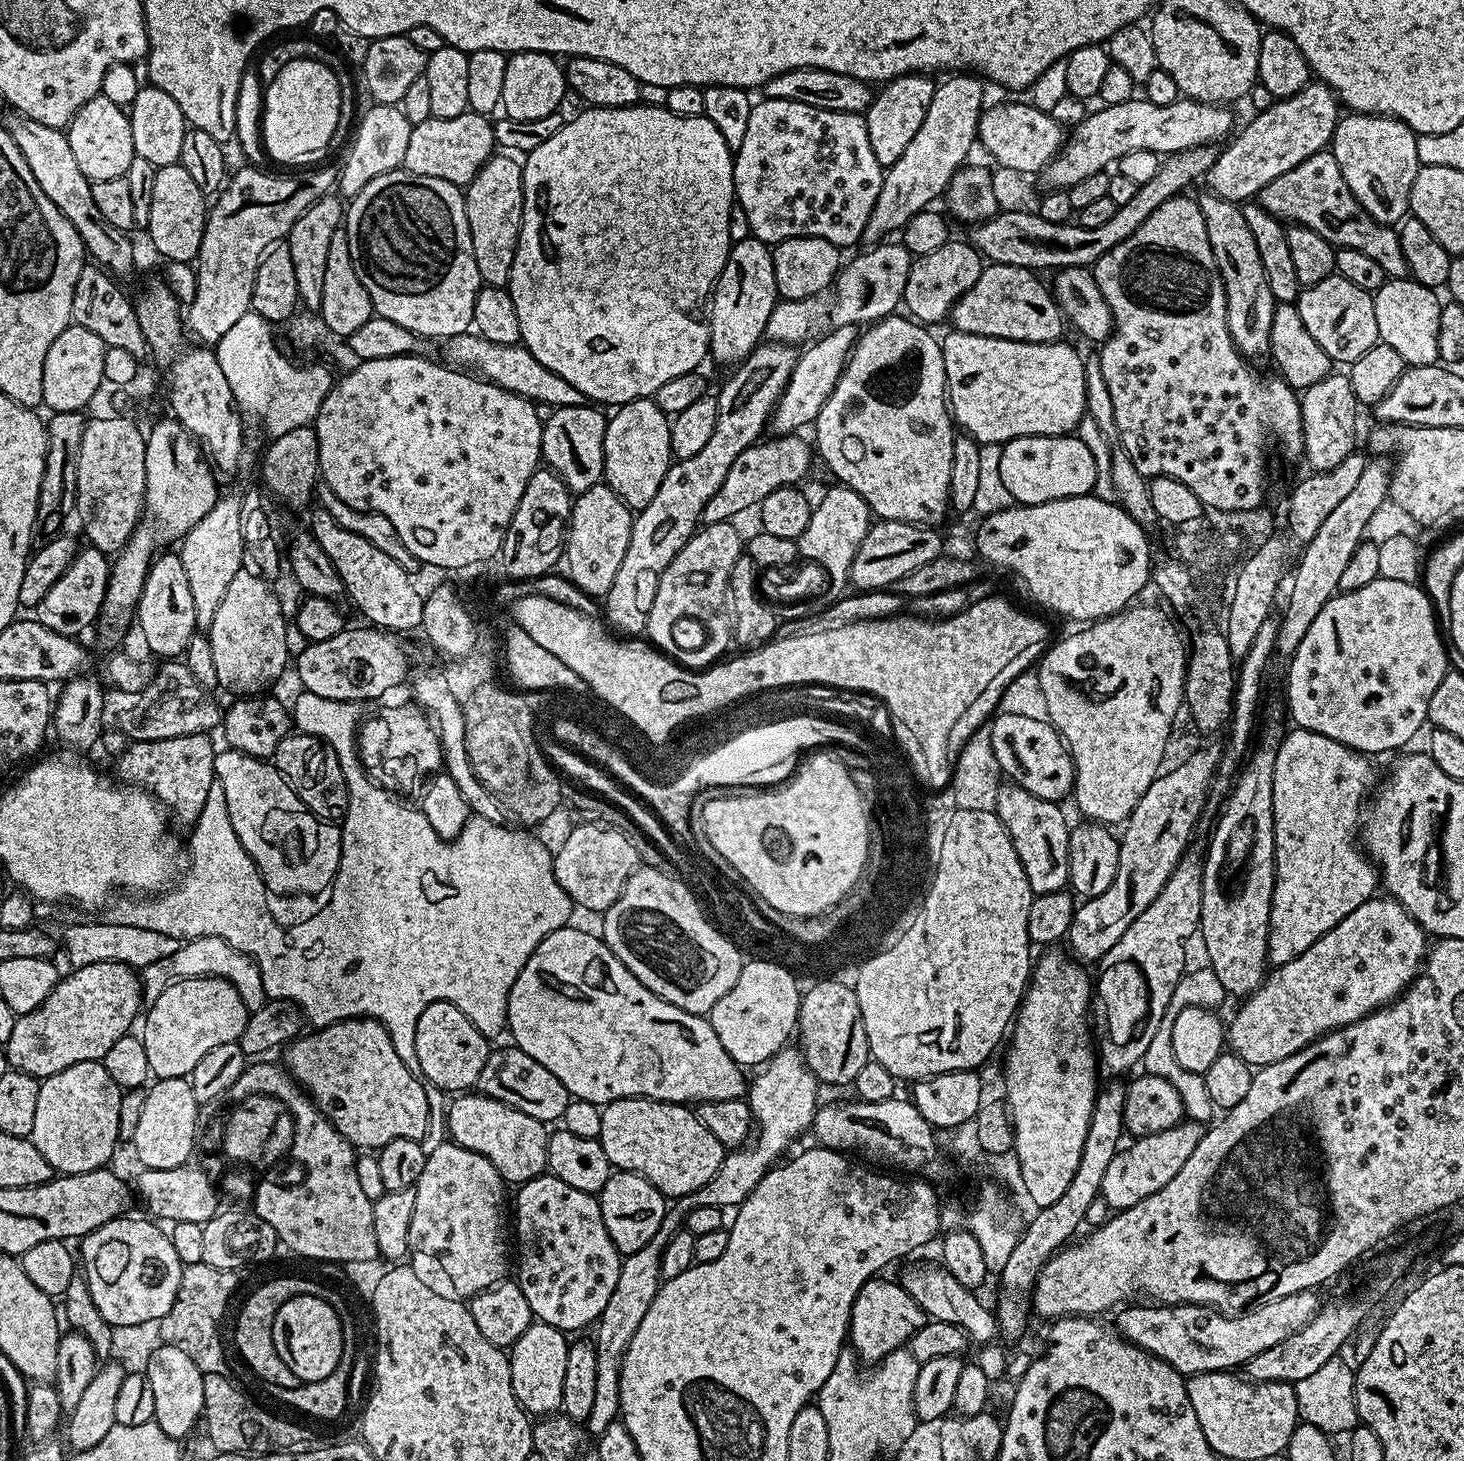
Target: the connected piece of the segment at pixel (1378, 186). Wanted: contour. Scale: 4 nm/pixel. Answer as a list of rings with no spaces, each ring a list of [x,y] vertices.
[[[1352,112],[1339,117],[1333,130],[1330,151],[1346,178],[1346,186],[1360,205],[1380,224],[1396,226],[1409,215],[1410,186],[1422,166],[1416,145],[1417,133],[1393,116],[1371,116]]]

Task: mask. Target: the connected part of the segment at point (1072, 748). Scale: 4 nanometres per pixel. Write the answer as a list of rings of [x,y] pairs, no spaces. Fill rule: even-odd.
[[[1129,606],[1123,612],[1116,612],[1112,616],[1106,616],[1102,620],[1089,623],[1081,632],[1072,632],[1065,638],[1064,644],[1053,643],[1051,647],[1043,653],[1039,661],[1038,677],[1041,682],[1043,697],[1046,698],[1046,710],[1048,720],[1053,728],[1064,738],[1064,743],[1068,746],[1068,751],[1072,753],[1072,765],[1076,767],[1076,783],[1074,785],[1074,797],[1076,804],[1080,807],[1081,817],[1089,821],[1103,824],[1105,826],[1116,826],[1127,821],[1128,815],[1138,806],[1142,794],[1161,775],[1162,767],[1160,763],[1164,760],[1164,748],[1168,744],[1168,739],[1172,736],[1172,719],[1176,716],[1176,711],[1181,711],[1184,704],[1184,673],[1188,666],[1188,656],[1186,655],[1186,640],[1180,637],[1180,632],[1168,621],[1168,616],[1164,612],[1159,612],[1156,608],[1136,608]]]

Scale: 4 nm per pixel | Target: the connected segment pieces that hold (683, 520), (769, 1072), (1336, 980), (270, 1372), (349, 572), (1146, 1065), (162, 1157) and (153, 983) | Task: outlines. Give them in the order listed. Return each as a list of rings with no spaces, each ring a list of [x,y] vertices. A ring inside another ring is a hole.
[[[764,342],[756,347],[718,391],[718,422],[714,422],[710,442],[706,442],[694,458],[673,462],[666,470],[666,478],[662,478],[662,486],[658,486],[658,494],[654,494],[650,506],[635,513],[630,546],[626,546],[622,566],[618,566],[618,574],[614,574],[614,586],[610,586],[608,593],[602,597],[603,619],[617,633],[628,638],[647,633],[650,606],[654,602],[660,574],[666,566],[670,566],[688,539],[696,535],[706,502],[719,497],[722,482],[726,482],[726,474],[730,474],[730,466],[734,466],[734,458],[765,435],[772,411],[786,390],[786,382],[790,382],[797,355],[795,347],[782,343]]]
[[[785,1046],[781,1048],[757,1072],[760,1073],[753,1080],[751,1077],[750,1087],[746,1092],[748,1111],[754,1117],[754,1140],[756,1136],[756,1144],[748,1142],[735,1150],[729,1151],[725,1155],[724,1161],[718,1166],[714,1178],[710,1178],[710,1182],[706,1182],[706,1186],[702,1186],[685,1196],[675,1197],[673,1204],[676,1205],[673,1208],[671,1205],[665,1211],[662,1218],[662,1226],[658,1226],[658,1234],[654,1234],[654,1238],[650,1238],[650,1242],[646,1242],[646,1246],[642,1246],[642,1250],[634,1250],[627,1253],[620,1261],[620,1273],[618,1274],[618,1282],[614,1285],[614,1294],[610,1294],[610,1302],[606,1302],[606,1310],[602,1310],[600,1319],[594,1325],[594,1331],[596,1331],[594,1343],[596,1353],[598,1354],[597,1384],[594,1394],[594,1406],[590,1409],[590,1418],[586,1421],[588,1434],[593,1438],[598,1438],[602,1434],[606,1434],[606,1430],[610,1425],[617,1423],[620,1414],[620,1371],[622,1370],[624,1355],[630,1346],[630,1338],[634,1338],[634,1330],[638,1330],[638,1326],[642,1326],[642,1318],[646,1318],[646,1310],[650,1310],[650,1302],[654,1302],[654,1298],[660,1289],[662,1283],[660,1263],[662,1262],[662,1254],[666,1250],[670,1238],[682,1231],[690,1210],[698,1210],[698,1206],[714,1206],[715,1208],[723,1208],[725,1210],[732,1210],[739,1207],[741,1202],[753,1192],[754,1187],[757,1186],[765,1174],[776,1167],[778,1161],[785,1155],[783,1152],[804,1131],[807,1133],[812,1127],[812,1120],[816,1117],[816,1109],[818,1107],[818,1099],[816,1100],[818,1081],[816,1075],[810,1071],[808,1064],[804,1061],[804,1053],[800,1051],[799,1047]]]
[[[1380,894],[1371,900],[1362,902],[1362,906],[1358,906],[1358,910],[1354,910],[1354,914],[1346,914],[1342,918],[1342,922],[1338,922],[1338,926],[1334,926],[1326,934],[1322,934],[1322,938],[1318,938],[1318,942],[1314,942],[1314,946],[1310,946],[1310,950],[1306,950],[1302,954],[1298,954],[1298,958],[1294,958],[1290,962],[1273,967],[1271,971],[1264,977],[1263,984],[1251,993],[1243,1001],[1244,1004],[1236,1012],[1236,1017],[1226,1024],[1226,1044],[1231,1051],[1236,1055],[1241,1056],[1244,1061],[1253,1066],[1271,1066],[1274,1062],[1278,1062],[1282,1058],[1290,1058],[1290,1054],[1294,1054],[1298,1050],[1302,1050],[1307,1044],[1313,1044],[1319,1040],[1321,1036],[1327,1032],[1335,1032],[1337,1028],[1345,1028],[1348,1024],[1353,1024],[1359,1020],[1367,1018],[1367,1016],[1376,1011],[1378,1008],[1383,1008],[1385,1004],[1391,1004],[1405,988],[1411,985],[1416,979],[1426,955],[1426,933],[1420,924],[1414,919],[1404,907],[1401,906],[1394,898],[1389,898],[1387,895]]]
[[[280,1274],[276,1276],[280,1284],[274,1284],[270,1278],[263,1281],[261,1288],[256,1288],[248,1296],[248,1301],[244,1304],[244,1309],[236,1316],[236,1348],[240,1351],[242,1359],[248,1363],[248,1368],[260,1380],[265,1380],[265,1385],[274,1385],[284,1388],[292,1388],[298,1384],[296,1376],[278,1358],[278,1350],[274,1350],[274,1318],[278,1310],[290,1298],[295,1296],[311,1296],[316,1292],[316,1285],[320,1282],[316,1278],[306,1278],[304,1276],[289,1276]]]
[[[319,506],[313,508],[310,531],[322,546],[326,558],[330,558],[334,570],[338,570],[338,574],[344,583],[344,591],[347,599],[352,599],[353,606],[368,619],[365,621],[369,625],[381,630],[387,630],[393,634],[405,634],[404,632],[417,631],[422,622],[424,596],[422,592],[416,589],[416,584],[412,581],[415,579],[413,579],[410,573],[402,570],[402,566],[398,566],[398,562],[394,562],[394,558],[390,558],[384,551],[377,550],[373,544],[366,542],[366,538],[360,537],[359,534],[350,534],[350,530],[346,530],[343,526],[338,526],[338,522],[334,522],[334,518],[330,518],[330,514],[326,514],[324,508]]]
[[[1201,966],[1193,970],[1185,971],[1184,977],[1178,982],[1178,986],[1174,986],[1174,994],[1170,994],[1170,1006],[1166,1006],[1166,1014],[1162,1014],[1162,1022],[1158,1022],[1158,1030],[1154,1034],[1153,1040],[1150,1042],[1150,1047],[1146,1049],[1142,1061],[1142,1068],[1147,1075],[1161,1076],[1166,1078],[1174,1086],[1174,1090],[1178,1090],[1178,1094],[1182,1098],[1184,1108],[1187,1113],[1196,1114],[1192,1112],[1209,1112],[1213,1111],[1212,1099],[1210,1094],[1206,1094],[1206,1082],[1203,1075],[1198,1072],[1191,1072],[1182,1066],[1178,1066],[1178,1062],[1174,1058],[1174,1050],[1172,1049],[1172,1035],[1174,1034],[1174,1018],[1178,1018],[1178,1014],[1182,1014],[1182,1010],[1187,1008],[1211,1008],[1213,1010],[1219,1009],[1219,1004],[1226,999],[1226,993],[1222,982],[1218,982],[1218,974],[1214,974],[1214,970],[1207,966]]]
[[[179,1076],[165,1080],[157,1079],[155,1083],[147,1089],[146,1106],[142,1106],[138,1130],[131,1143],[136,1147],[136,1156],[144,1168],[170,1170],[193,1159],[192,1147],[196,1144],[198,1105],[194,1098],[191,1079]]]
[[[194,938],[185,940],[180,948],[174,954],[167,955],[166,958],[159,959],[145,968],[139,969],[140,991],[145,1005],[153,1004],[176,980],[185,980],[186,978],[202,978],[203,976],[213,976],[222,978],[242,994],[242,1002],[246,1002],[249,1013],[262,1010],[262,1006],[267,1002],[268,995],[262,986],[262,974],[258,970],[255,960],[248,956],[242,950],[234,950],[230,942],[222,942],[222,938]]]

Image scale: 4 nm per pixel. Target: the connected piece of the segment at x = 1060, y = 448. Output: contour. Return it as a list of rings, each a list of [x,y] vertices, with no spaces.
[[[1076,434],[1067,436],[1019,436],[1009,440],[1002,447],[1002,462],[998,471],[1002,473],[1002,483],[1010,490],[1013,498],[1020,496],[1020,460],[1028,460],[1028,476],[1032,480],[1048,480],[1047,495],[1054,500],[1064,496],[1086,496],[1095,486],[1094,457],[1086,443]]]

